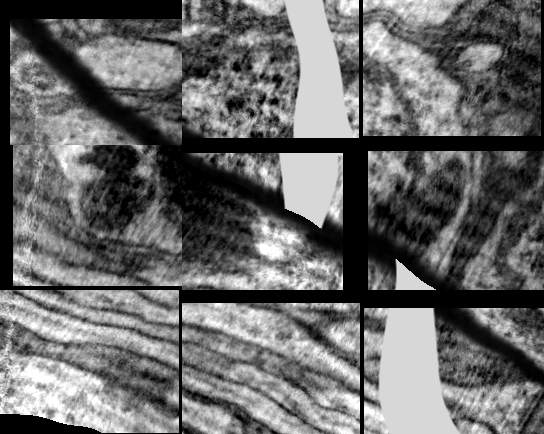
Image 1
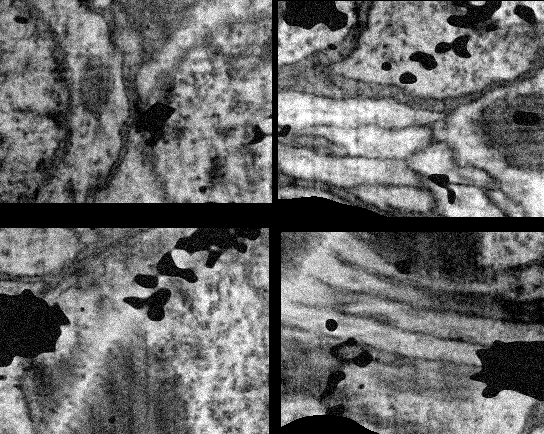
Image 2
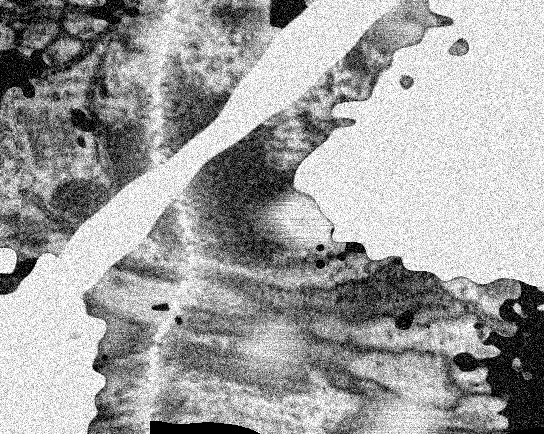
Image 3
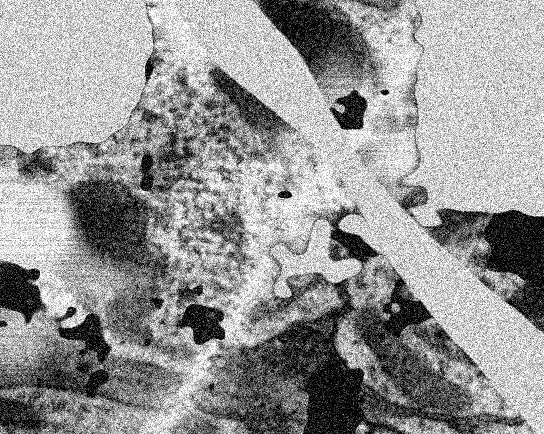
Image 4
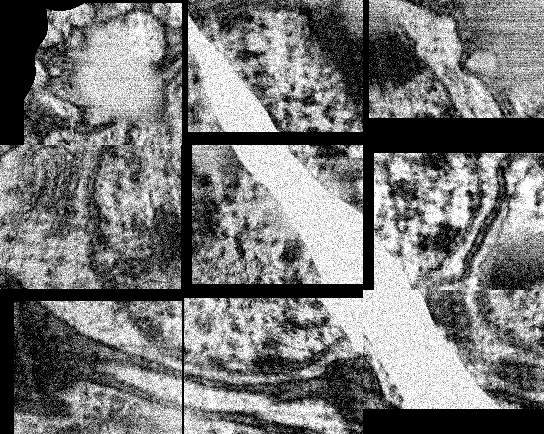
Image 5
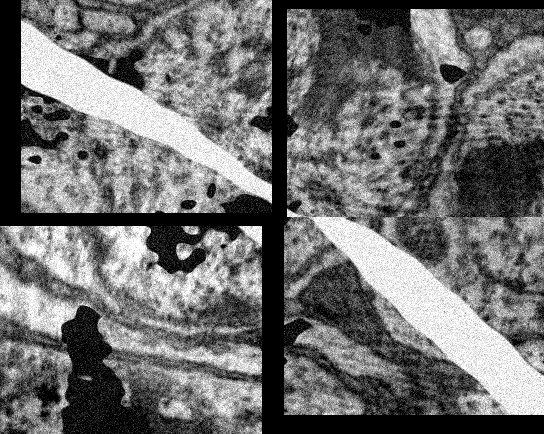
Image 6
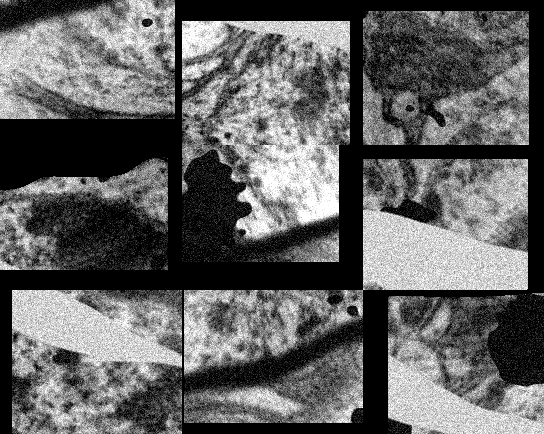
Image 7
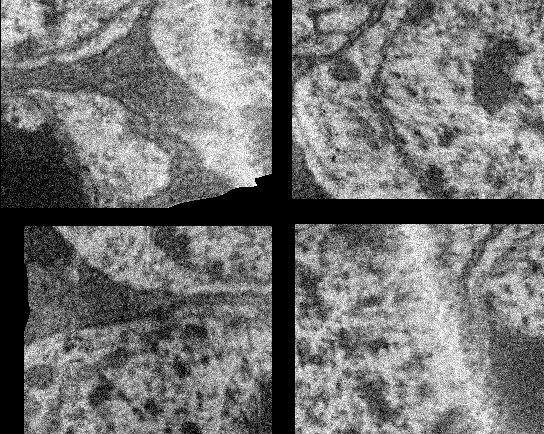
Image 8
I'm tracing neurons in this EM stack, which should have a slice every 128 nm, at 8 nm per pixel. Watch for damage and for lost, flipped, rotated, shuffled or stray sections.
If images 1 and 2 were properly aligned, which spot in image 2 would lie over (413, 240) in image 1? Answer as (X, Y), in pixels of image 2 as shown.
(75, 132)

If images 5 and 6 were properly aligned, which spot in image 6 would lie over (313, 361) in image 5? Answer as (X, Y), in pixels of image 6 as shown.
(301, 271)

